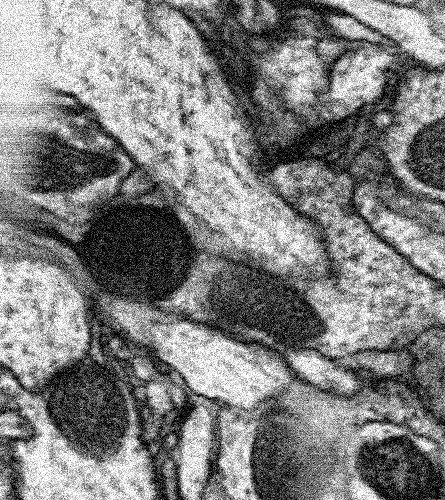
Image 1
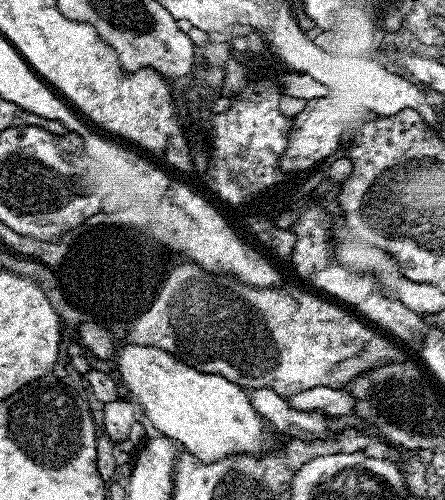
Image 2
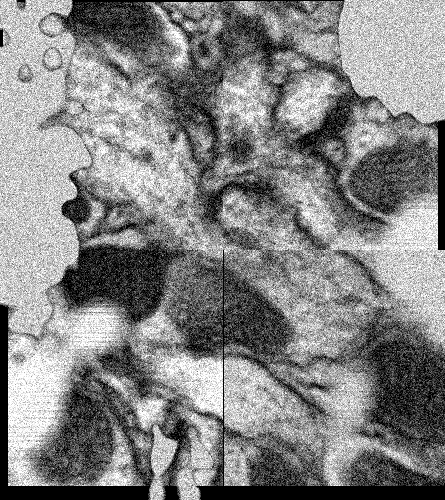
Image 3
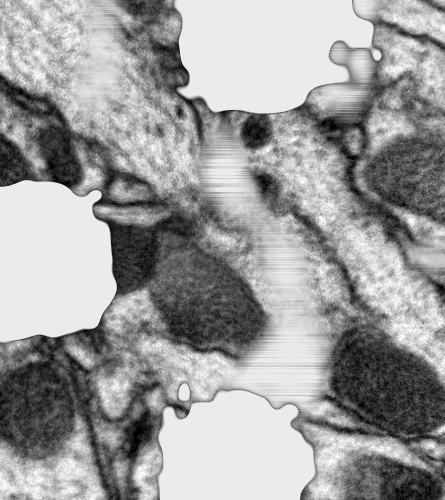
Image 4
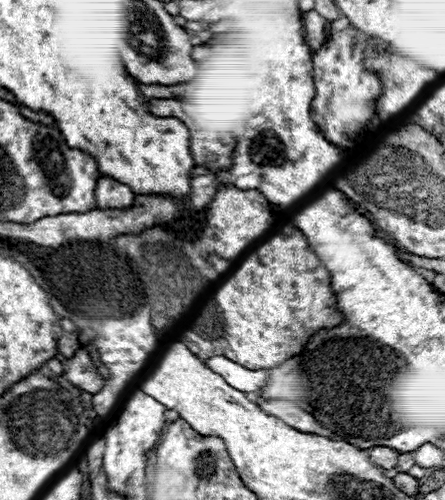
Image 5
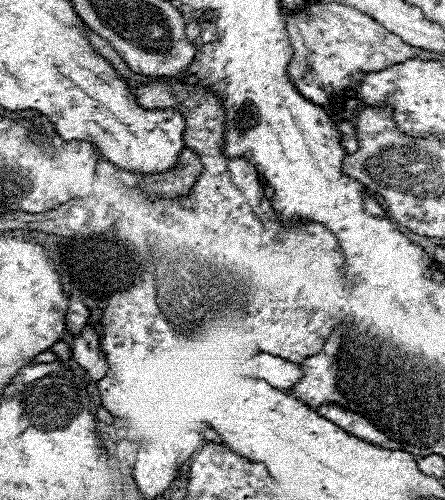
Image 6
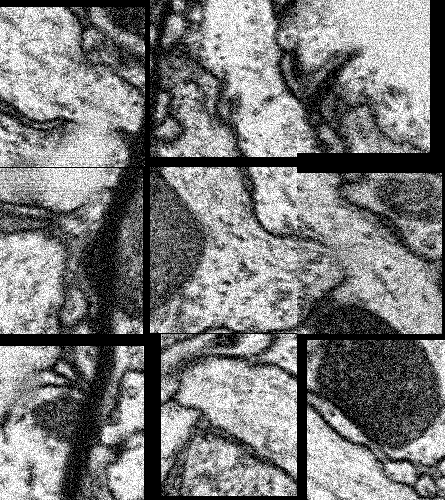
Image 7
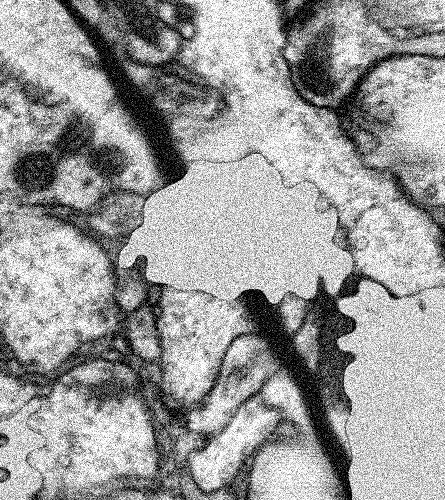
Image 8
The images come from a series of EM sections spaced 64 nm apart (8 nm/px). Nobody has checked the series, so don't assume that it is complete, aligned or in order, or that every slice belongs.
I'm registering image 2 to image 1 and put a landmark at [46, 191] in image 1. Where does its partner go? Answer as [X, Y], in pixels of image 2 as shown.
[33, 215]

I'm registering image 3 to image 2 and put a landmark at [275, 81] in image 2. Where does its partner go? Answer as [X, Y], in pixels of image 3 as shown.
[255, 56]

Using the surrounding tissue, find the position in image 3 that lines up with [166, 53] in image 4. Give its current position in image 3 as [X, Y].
[170, 93]

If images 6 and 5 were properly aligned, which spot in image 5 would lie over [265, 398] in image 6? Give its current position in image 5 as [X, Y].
[223, 391]

